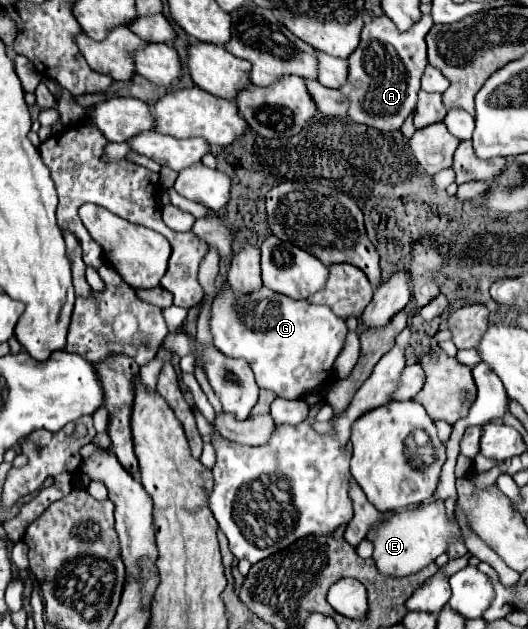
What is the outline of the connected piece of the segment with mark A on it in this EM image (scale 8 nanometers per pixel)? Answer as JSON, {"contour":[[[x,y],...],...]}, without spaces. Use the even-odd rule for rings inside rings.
{"contour":[[[386,16],[364,24],[358,48],[348,56],[348,80],[338,88],[350,98],[348,116],[358,124],[368,124],[380,132],[396,132],[414,112],[420,92],[420,78],[428,64],[426,34],[432,28],[432,16],[422,16],[406,32],[400,32]]]}

